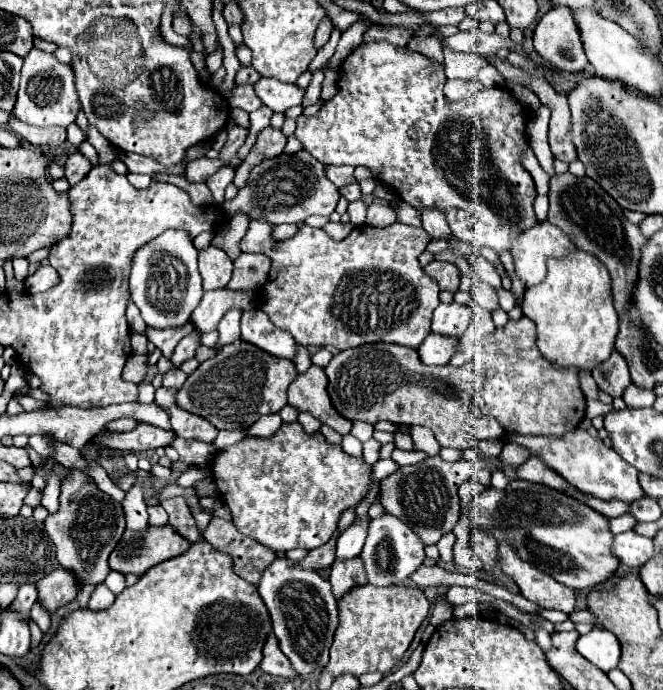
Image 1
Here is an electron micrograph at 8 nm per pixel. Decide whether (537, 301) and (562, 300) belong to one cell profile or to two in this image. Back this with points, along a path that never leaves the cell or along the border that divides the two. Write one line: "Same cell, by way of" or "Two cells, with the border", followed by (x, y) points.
Same cell, by way of (549, 302)

